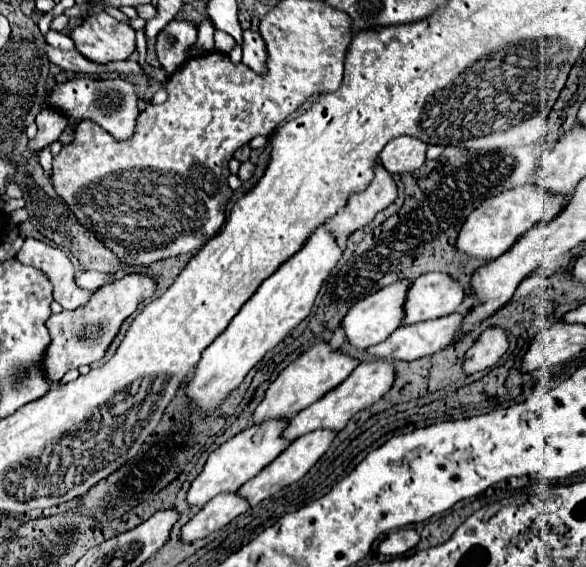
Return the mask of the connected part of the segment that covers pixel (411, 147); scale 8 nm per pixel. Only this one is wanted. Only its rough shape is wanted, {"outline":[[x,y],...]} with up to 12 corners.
{"outline":[[397,136],[379,160],[391,174],[423,166],[427,144]]}

